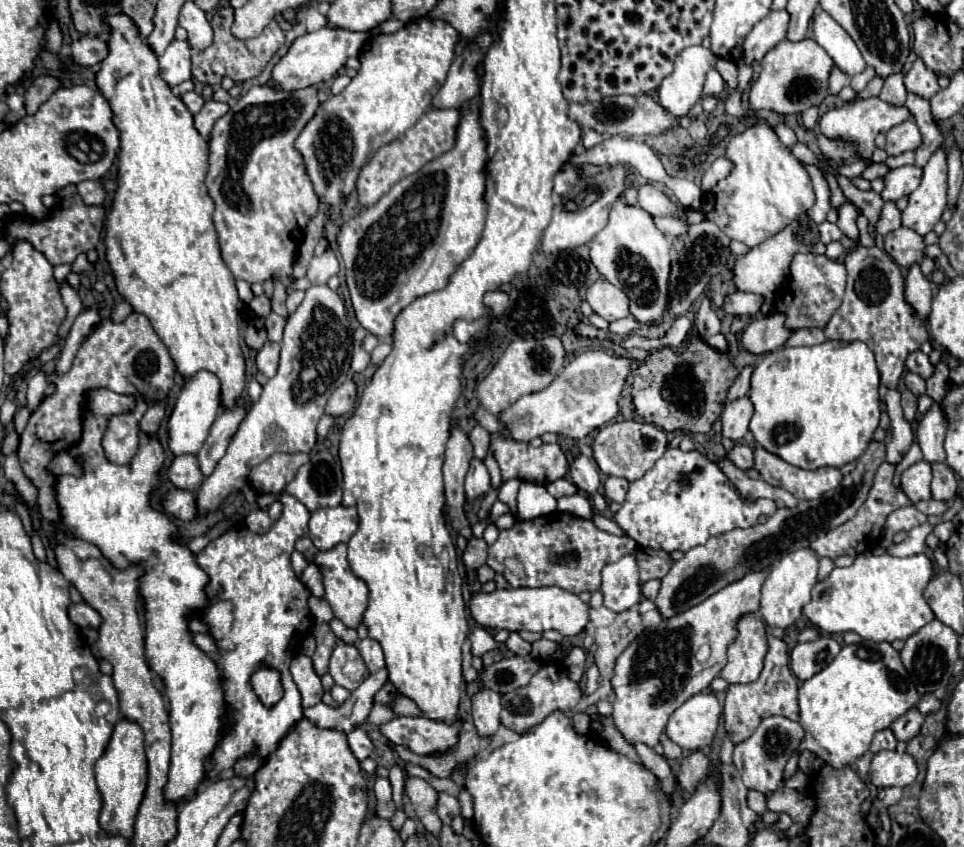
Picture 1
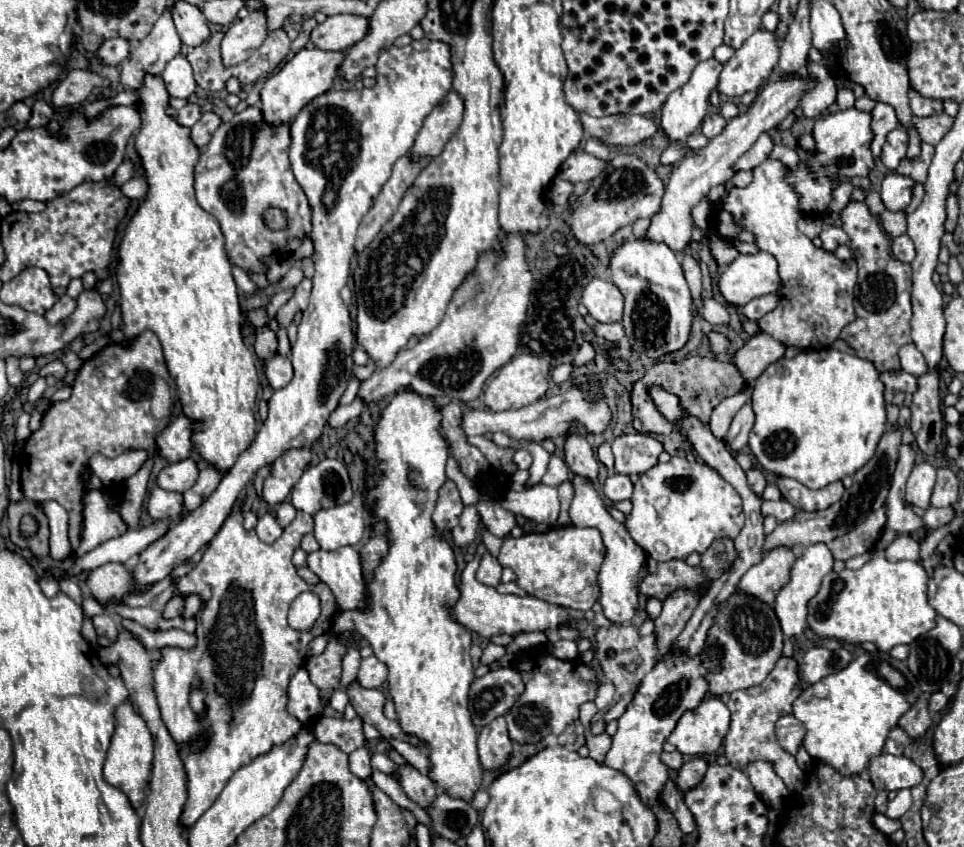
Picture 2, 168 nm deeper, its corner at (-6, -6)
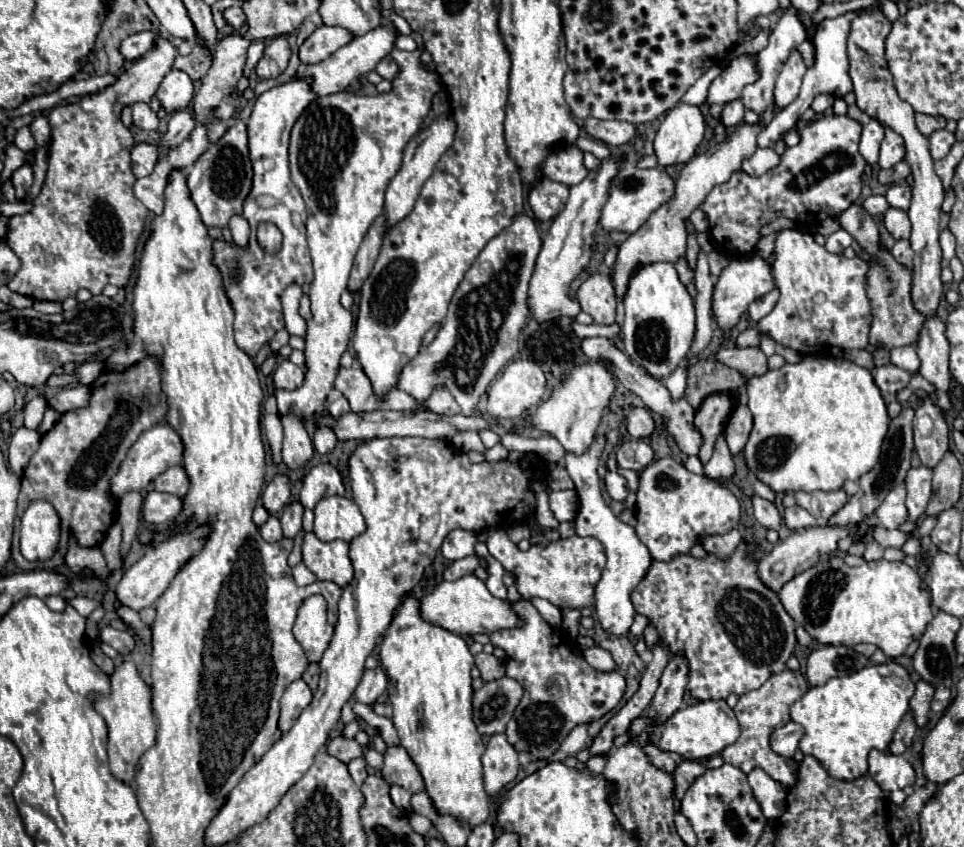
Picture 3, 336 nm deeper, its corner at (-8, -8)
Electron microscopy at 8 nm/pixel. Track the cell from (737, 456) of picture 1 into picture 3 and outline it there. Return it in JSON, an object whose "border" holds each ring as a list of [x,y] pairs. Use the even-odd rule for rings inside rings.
{"border":[[[754,496],[752,498],[752,504],[754,504],[754,516],[756,516],[756,520],[764,526],[764,528],[772,528],[772,530],[780,530],[780,524],[782,524],[782,516],[780,516],[780,512],[778,512],[778,508],[772,504],[772,502],[768,502],[768,500],[764,500],[764,498],[760,498],[760,496]]]}

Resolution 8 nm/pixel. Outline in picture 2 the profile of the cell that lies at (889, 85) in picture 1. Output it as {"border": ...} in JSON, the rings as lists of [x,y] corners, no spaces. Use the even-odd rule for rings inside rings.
{"border":[[[878,102],[876,108],[872,110],[872,130],[874,130],[874,142],[872,142],[872,154],[874,158],[880,158],[880,152],[882,152],[882,144],[888,136],[888,132],[892,128],[898,128],[900,126],[900,120],[898,120],[898,112],[896,108],[892,108],[890,104],[884,104],[884,102]]]}

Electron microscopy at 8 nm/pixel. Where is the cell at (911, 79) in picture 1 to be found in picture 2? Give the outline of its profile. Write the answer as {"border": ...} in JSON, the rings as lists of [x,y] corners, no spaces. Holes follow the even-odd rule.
{"border":[[[916,88],[908,90],[908,98],[910,98],[910,110],[916,116],[932,116],[942,112],[942,100],[928,100],[924,96],[920,96],[920,92],[916,92]]]}

